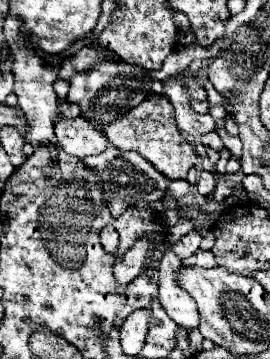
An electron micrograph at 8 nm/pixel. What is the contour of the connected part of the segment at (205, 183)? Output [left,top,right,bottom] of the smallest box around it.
[196,170,214,194]

